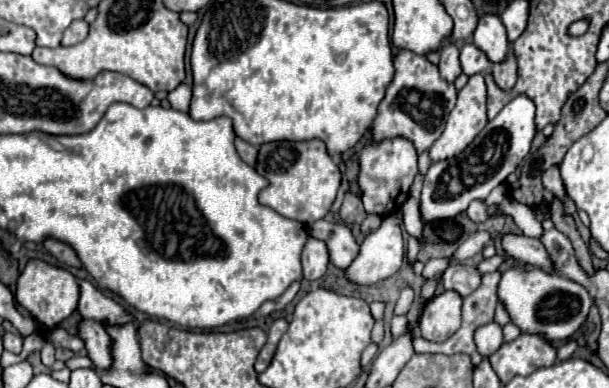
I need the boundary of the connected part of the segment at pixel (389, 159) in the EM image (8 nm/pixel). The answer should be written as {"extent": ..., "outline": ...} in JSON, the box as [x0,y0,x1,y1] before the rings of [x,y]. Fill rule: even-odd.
{"extent":[358,138,418,216],"outline":[[[386,138],[380,142],[366,142],[360,150],[360,176],[358,184],[362,190],[362,202],[368,214],[388,216],[400,208],[408,198],[408,188],[418,172],[418,152],[414,144],[404,138]]]}

